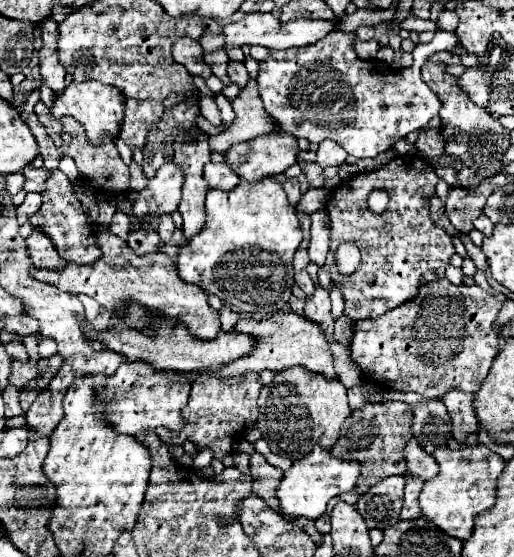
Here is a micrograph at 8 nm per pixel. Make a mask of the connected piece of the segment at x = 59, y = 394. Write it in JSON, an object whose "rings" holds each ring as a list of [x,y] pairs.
{"rings":[[[64,363],[58,371],[58,375],[50,381],[48,389],[42,391],[36,401],[30,405],[30,409],[26,411],[26,425],[28,429],[50,437],[52,431],[56,429],[56,425],[60,423],[60,417],[64,415],[62,411],[62,399],[64,393],[70,389],[72,381],[74,381],[74,371],[68,363]]]}

